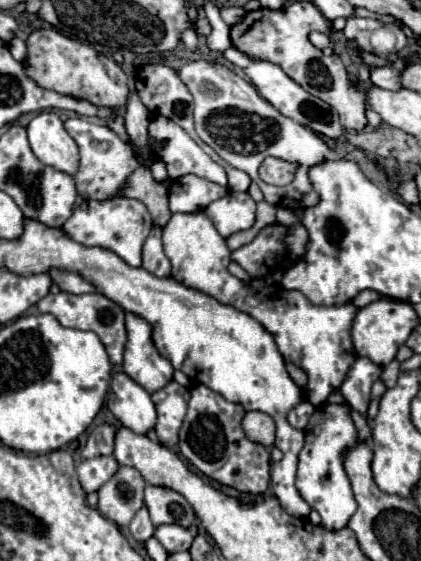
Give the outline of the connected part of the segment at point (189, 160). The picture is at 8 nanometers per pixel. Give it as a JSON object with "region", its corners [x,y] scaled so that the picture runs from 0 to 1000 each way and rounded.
{"region":[[[373,207],[359,214],[359,225],[354,225],[354,250],[359,250],[359,260],[363,267],[373,271],[373,278],[397,292],[397,303],[401,303],[401,317],[406,321],[420,321],[425,314],[439,314],[439,310],[463,310],[463,314],[477,314],[487,321],[501,321],[511,328],[525,328],[525,332],[539,332],[539,314],[534,314],[534,303],[511,292],[468,257],[463,250],[454,250],[454,242],[425,228],[411,214],[397,214],[392,207]]]}

